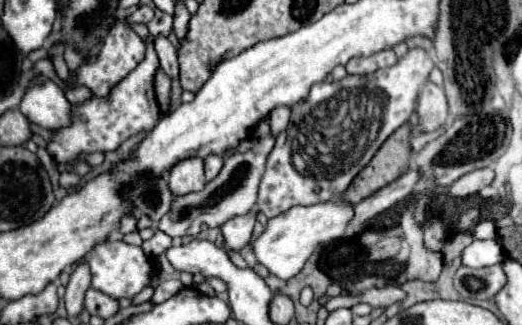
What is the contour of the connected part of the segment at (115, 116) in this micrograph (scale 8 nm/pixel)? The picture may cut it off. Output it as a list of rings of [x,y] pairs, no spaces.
[[[149,41],[145,61],[141,61],[121,83],[117,83],[111,89],[109,99],[99,99],[93,95],[87,103],[75,105],[73,125],[55,131],[55,137],[47,147],[51,157],[57,163],[73,163],[79,153],[115,151],[131,135],[137,135],[139,131],[151,131],[161,117],[159,103],[153,91],[153,77],[157,71],[159,71],[159,59],[153,41]]]

